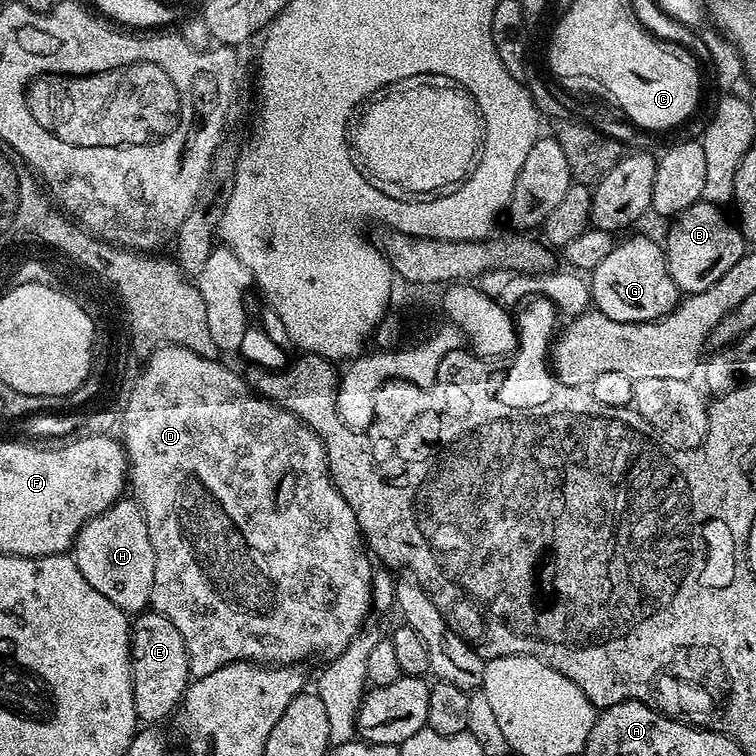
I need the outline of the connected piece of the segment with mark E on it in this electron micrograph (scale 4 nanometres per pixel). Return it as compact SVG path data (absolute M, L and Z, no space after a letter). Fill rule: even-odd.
M145 610L139 613L130 624L132 645L132 689L134 690L134 710L137 721L148 726L156 726L173 715L180 707L184 692L190 683L188 651L182 634L170 618L160 612Z

